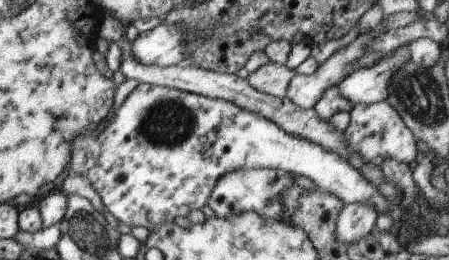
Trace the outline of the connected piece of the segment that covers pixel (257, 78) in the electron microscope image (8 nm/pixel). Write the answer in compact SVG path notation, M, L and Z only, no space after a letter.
M268 62L253 71L246 78L250 87L260 93L277 98L286 98L289 77L293 78L295 73L283 65Z

